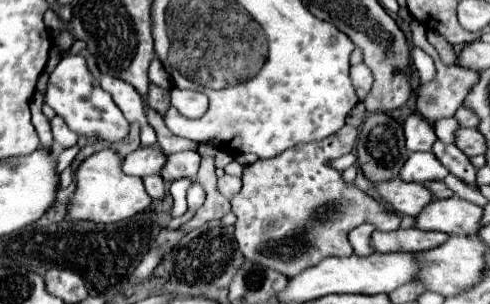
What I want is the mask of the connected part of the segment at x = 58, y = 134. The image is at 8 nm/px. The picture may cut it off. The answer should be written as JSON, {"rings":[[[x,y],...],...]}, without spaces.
{"rings":[[[55,115],[51,119],[51,127],[53,127],[53,139],[55,139],[55,143],[59,143],[63,147],[71,147],[71,145],[77,143],[79,135],[67,127],[67,123],[63,121],[63,117]]]}

